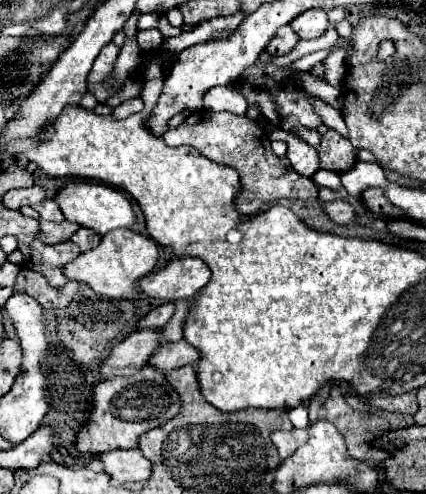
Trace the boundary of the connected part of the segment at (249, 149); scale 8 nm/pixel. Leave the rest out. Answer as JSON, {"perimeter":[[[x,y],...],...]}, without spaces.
{"perimeter":[[[198,109],[190,117],[186,117],[182,125],[168,129],[162,137],[172,147],[192,145],[204,157],[216,163],[234,167],[242,183],[242,191],[236,199],[236,205],[238,205],[238,211],[244,215],[262,213],[268,209],[268,205],[276,203],[278,199],[298,197],[302,201],[314,201],[318,197],[318,189],[312,183],[312,179],[290,169],[290,161],[286,157],[274,155],[270,149],[270,139],[266,131],[248,115],[212,113],[206,109]]]}

